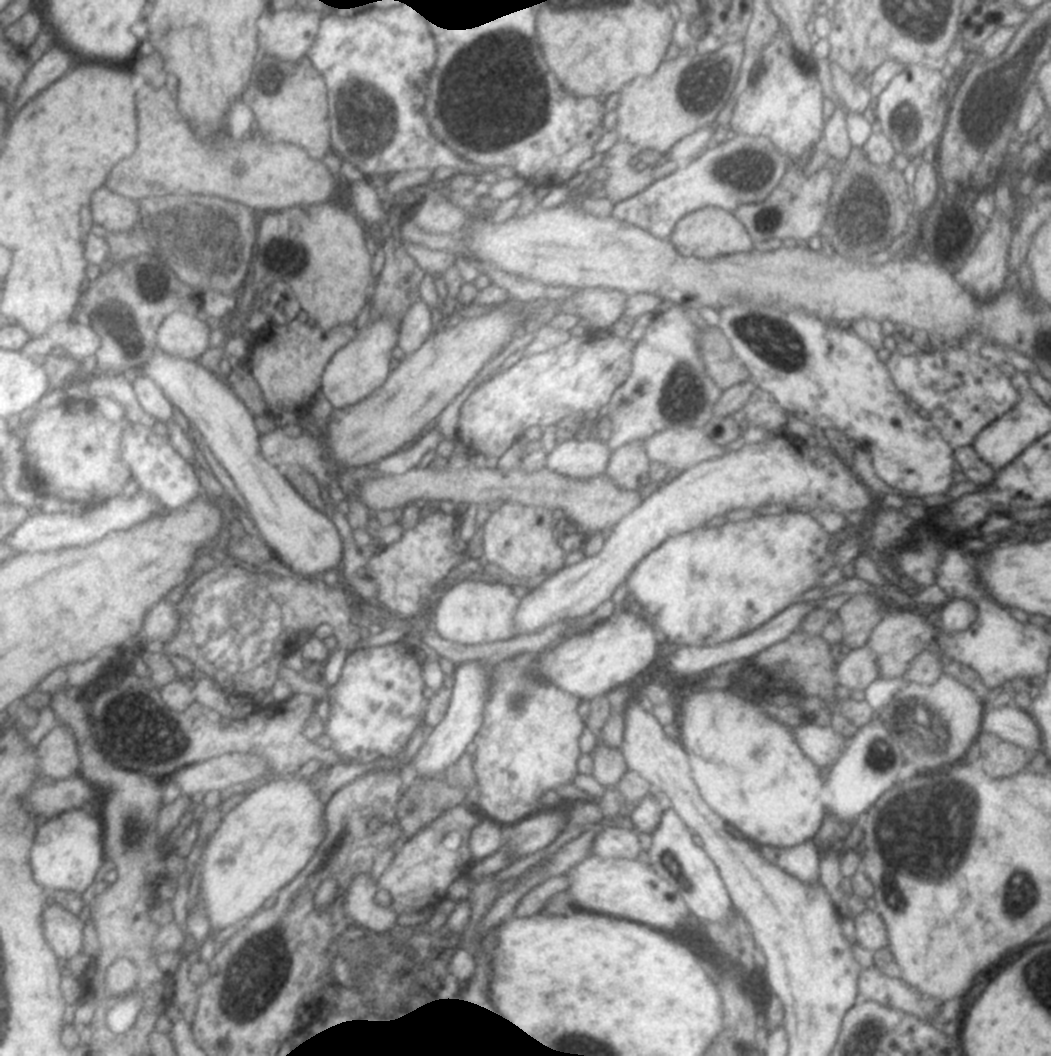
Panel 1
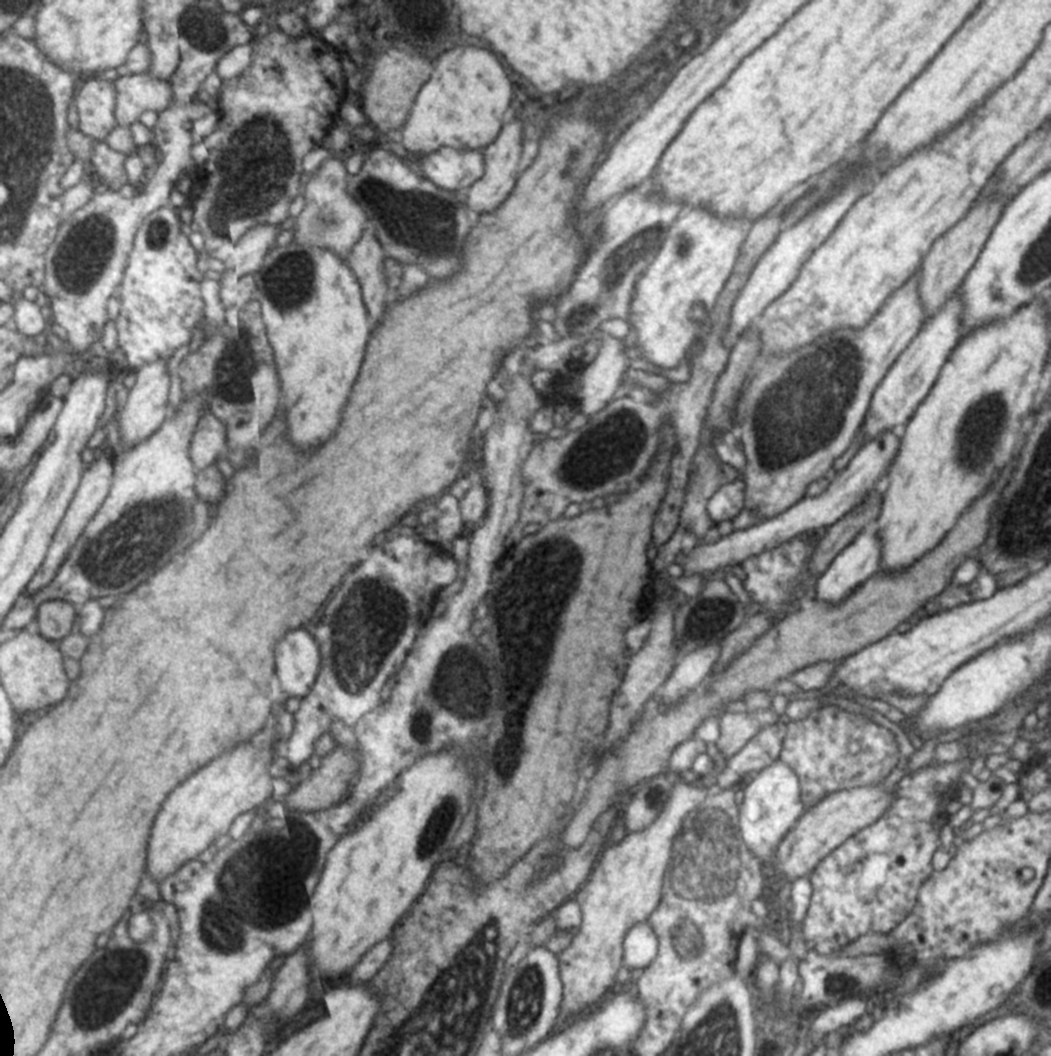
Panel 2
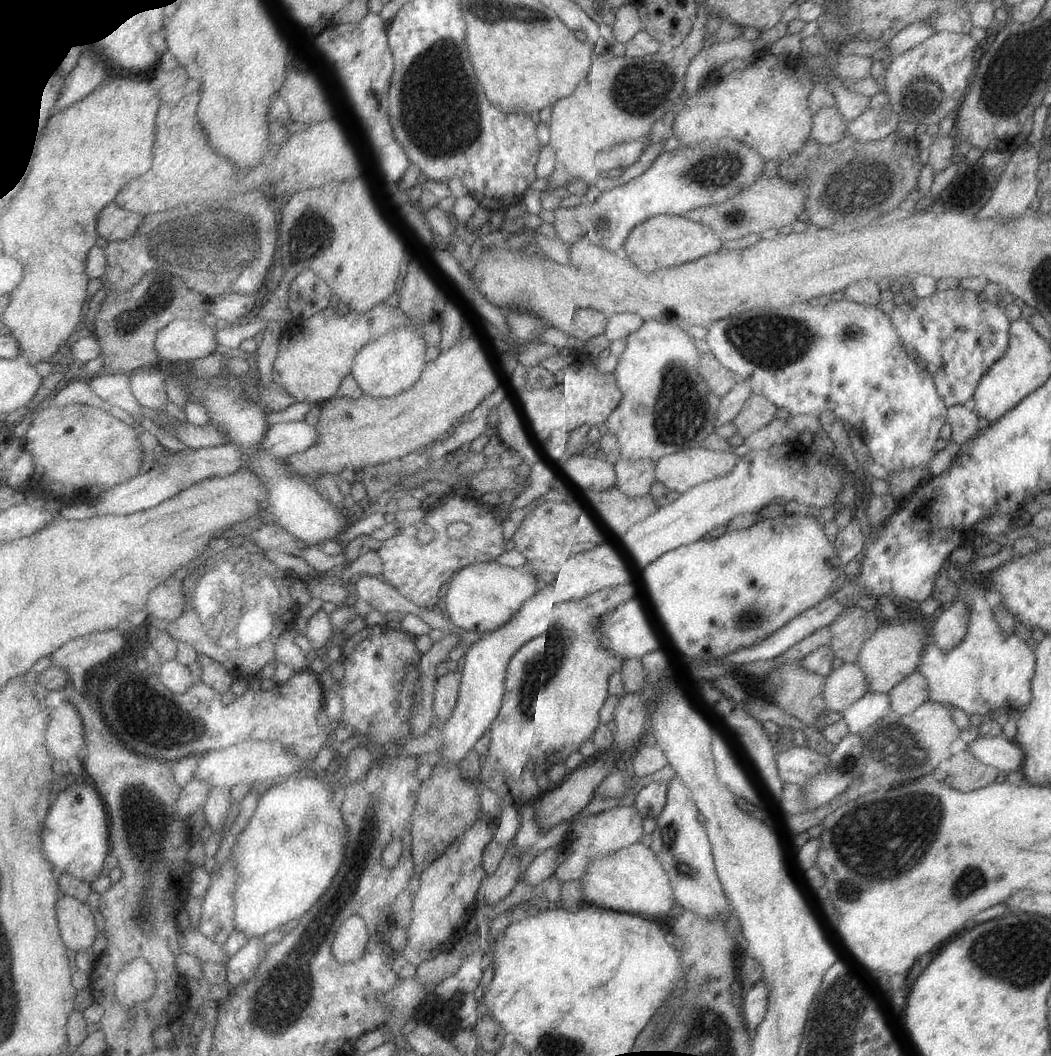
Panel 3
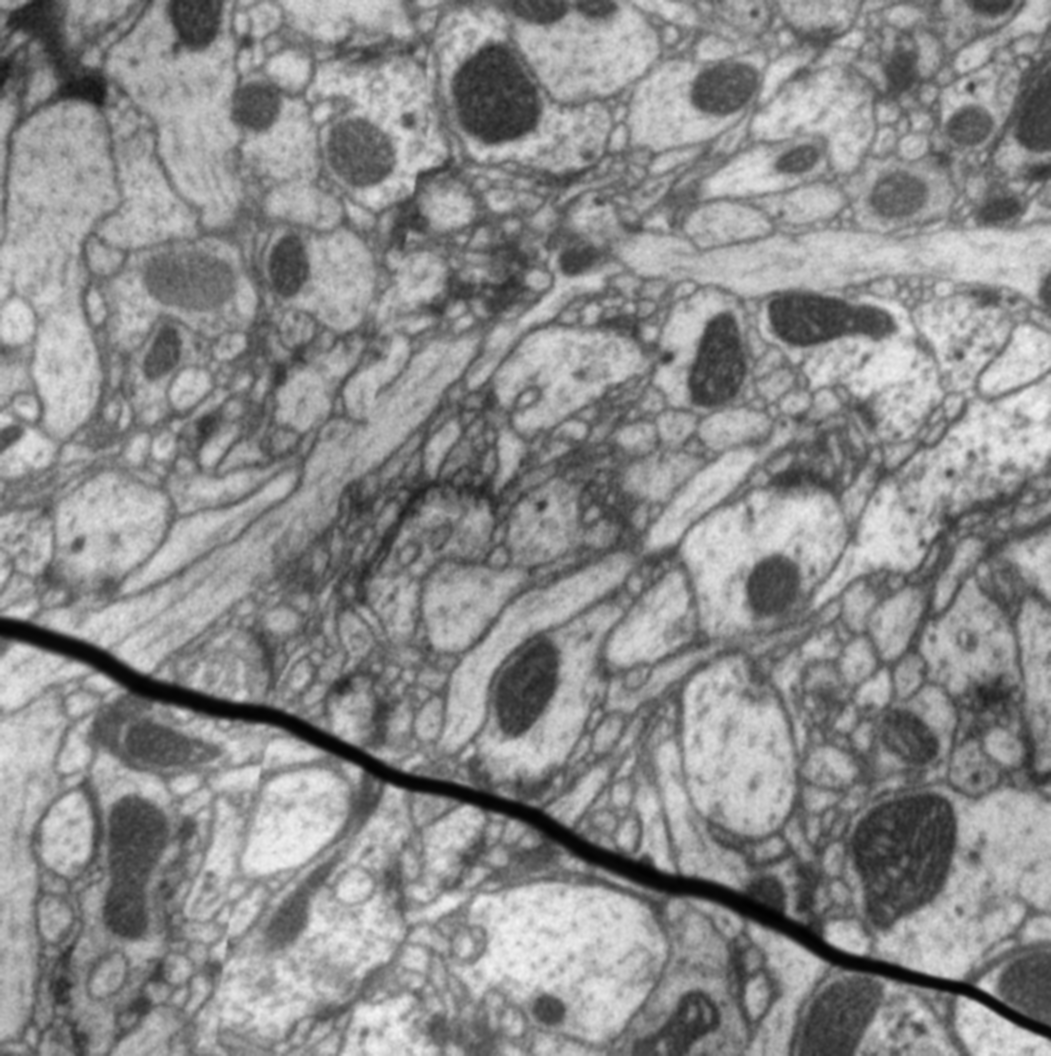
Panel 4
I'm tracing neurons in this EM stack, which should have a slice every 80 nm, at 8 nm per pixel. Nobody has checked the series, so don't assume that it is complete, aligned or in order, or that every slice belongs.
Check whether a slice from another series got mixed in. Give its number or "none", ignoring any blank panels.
2

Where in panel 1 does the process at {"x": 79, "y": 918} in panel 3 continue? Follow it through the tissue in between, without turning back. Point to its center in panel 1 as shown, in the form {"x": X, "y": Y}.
{"x": 64, "y": 931}

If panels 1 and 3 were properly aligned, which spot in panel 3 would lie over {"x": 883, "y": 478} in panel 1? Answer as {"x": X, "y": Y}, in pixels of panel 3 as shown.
{"x": 875, "y": 460}

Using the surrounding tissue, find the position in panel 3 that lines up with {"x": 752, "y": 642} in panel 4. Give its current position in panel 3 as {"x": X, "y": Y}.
{"x": 733, "y": 663}

